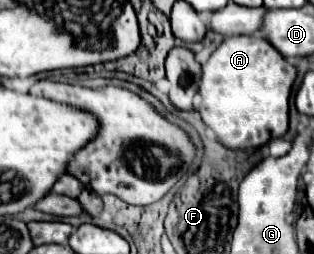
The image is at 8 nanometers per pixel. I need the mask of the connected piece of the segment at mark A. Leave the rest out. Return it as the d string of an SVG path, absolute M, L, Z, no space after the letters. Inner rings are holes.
M235 35L227 37L209 61L203 65L203 77L199 85L201 105L199 113L207 127L217 133L217 139L229 149L255 149L271 139L283 137L289 129L289 95L297 77L297 67L285 61L281 53L275 53L267 41L259 35Z

